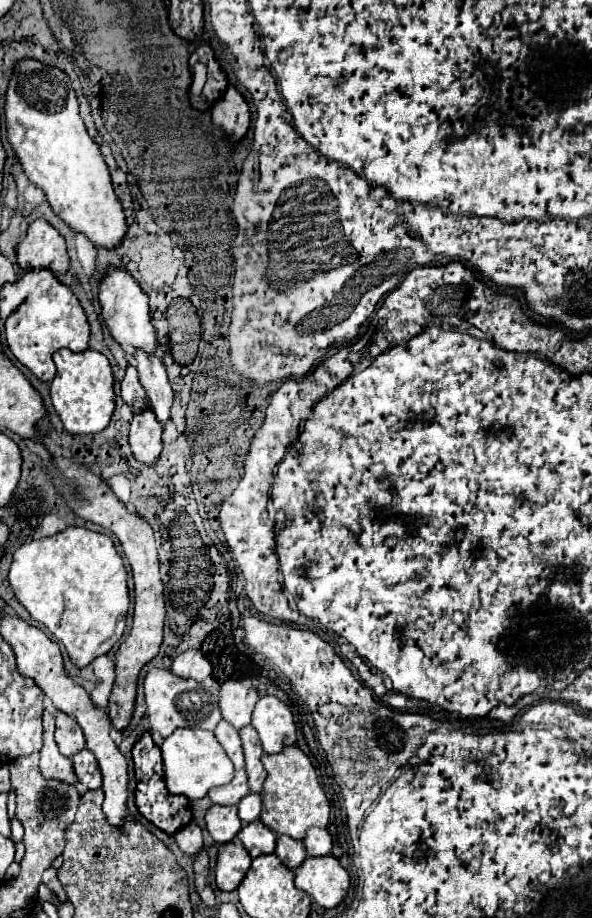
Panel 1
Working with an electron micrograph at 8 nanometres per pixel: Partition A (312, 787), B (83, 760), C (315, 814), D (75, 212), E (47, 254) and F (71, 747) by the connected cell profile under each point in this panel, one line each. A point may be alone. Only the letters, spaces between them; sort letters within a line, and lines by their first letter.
A C
B
D
E
F

